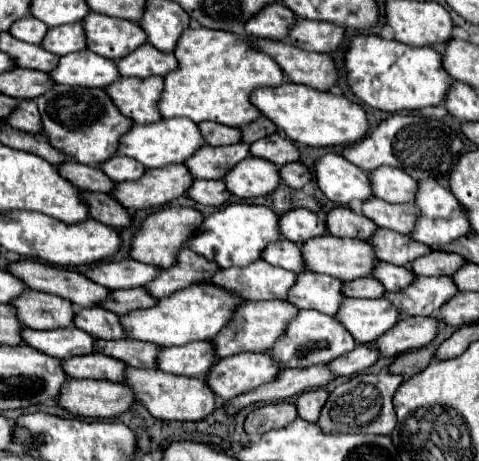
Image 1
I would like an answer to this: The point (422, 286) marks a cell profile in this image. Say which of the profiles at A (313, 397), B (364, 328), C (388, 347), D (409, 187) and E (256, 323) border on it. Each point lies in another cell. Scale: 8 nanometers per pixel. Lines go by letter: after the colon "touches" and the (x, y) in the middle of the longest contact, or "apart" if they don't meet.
A: apart
B: touches (393, 304)
C: touches (419, 315)
D: apart
E: apart

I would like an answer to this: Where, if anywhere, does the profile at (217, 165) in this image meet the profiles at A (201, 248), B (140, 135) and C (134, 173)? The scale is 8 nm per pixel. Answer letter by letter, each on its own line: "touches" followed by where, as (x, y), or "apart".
A: apart
B: touches (194, 154)
C: apart

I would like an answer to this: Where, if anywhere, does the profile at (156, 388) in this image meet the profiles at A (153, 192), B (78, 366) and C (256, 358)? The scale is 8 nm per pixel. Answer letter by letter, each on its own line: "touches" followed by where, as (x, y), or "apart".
A: apart
B: touches (125, 373)
C: touches (212, 390)

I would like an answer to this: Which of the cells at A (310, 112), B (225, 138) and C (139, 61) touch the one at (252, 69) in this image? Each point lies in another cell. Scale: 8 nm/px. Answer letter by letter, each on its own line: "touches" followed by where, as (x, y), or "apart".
A: touches (260, 88)
B: touches (220, 123)
C: touches (178, 64)

